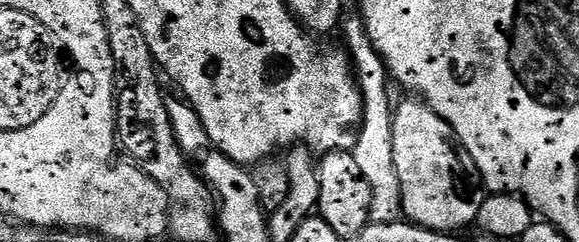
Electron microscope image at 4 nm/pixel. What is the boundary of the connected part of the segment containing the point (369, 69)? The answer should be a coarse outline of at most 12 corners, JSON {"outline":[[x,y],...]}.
{"outline":[[360,17],[345,42],[365,119],[355,164],[373,189],[371,219],[402,221],[393,159],[391,79]]}

